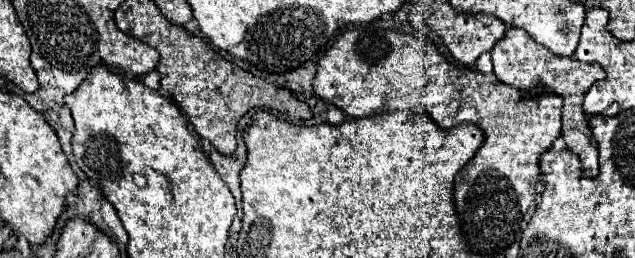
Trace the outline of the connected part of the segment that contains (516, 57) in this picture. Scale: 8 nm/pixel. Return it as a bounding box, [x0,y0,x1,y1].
[491,28,605,166]

